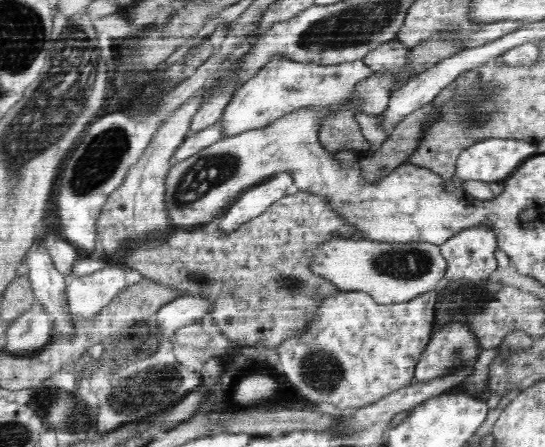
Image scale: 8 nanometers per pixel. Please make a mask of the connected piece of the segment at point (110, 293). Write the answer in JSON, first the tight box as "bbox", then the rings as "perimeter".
{"bbox":[65,263,131,318],"perimeter":[[[114,263],[87,276],[68,278],[65,292],[70,314],[83,318],[97,317],[100,311],[106,308],[127,286],[127,273],[129,271],[131,271],[129,267],[125,267],[120,263]]]}

